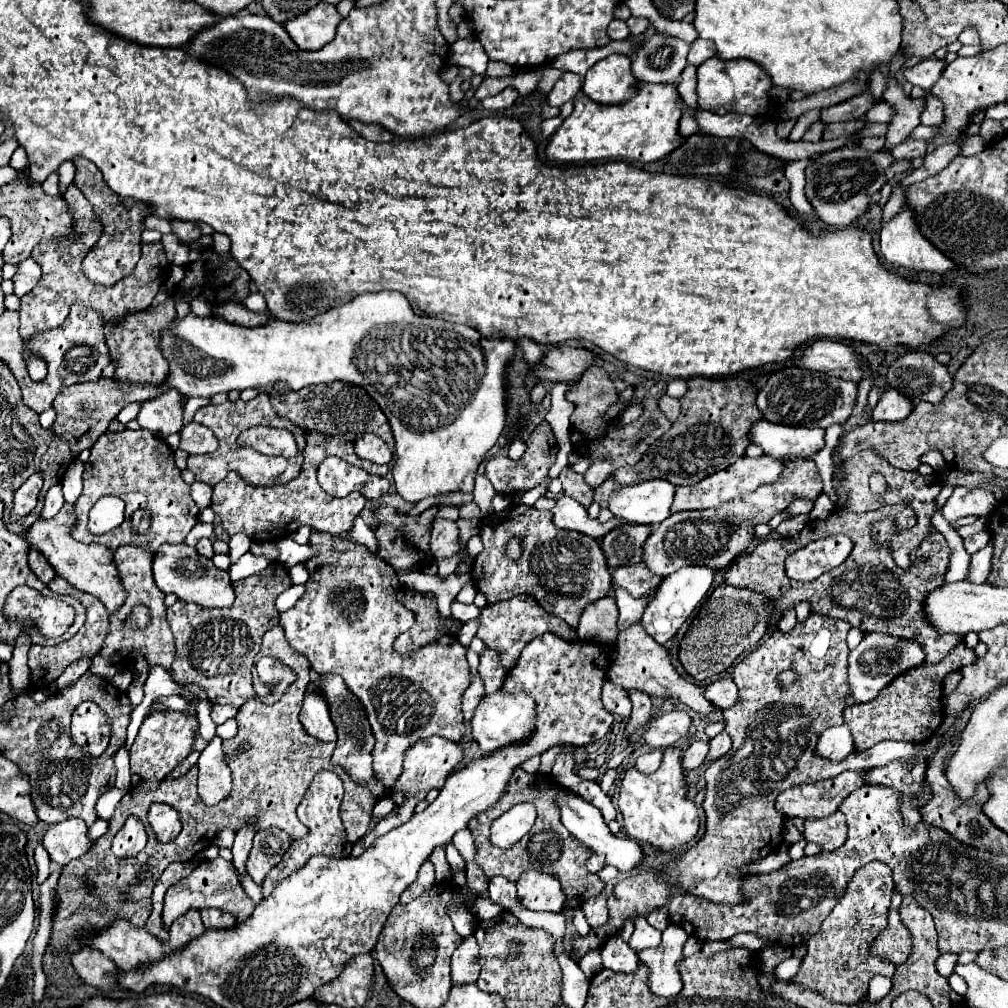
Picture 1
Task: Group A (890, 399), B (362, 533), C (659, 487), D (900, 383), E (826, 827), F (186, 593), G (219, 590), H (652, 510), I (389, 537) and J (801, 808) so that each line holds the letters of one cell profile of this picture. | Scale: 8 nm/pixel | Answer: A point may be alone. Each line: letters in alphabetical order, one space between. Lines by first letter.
A
B
C H
D
E
F G
I
J

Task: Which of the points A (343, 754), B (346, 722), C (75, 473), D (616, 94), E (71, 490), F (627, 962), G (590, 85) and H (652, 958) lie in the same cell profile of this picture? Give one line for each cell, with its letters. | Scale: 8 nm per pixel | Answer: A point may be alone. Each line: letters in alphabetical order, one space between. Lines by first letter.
A B
C E
D G
F
H

